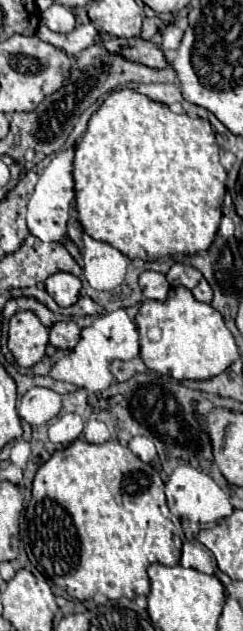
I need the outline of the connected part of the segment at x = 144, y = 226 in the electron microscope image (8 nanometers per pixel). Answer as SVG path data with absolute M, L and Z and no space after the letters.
M118 90L112 92L102 106L92 114L86 132L76 144L76 156L74 156L74 190L76 190L76 208L78 208L78 220L88 236L100 242L110 242L114 248L122 250L130 260L144 260L154 262L164 256L174 254L198 254L204 252L216 238L220 218L222 218L222 206L224 206L224 194L226 194L226 170L220 164L220 150L214 138L214 132L210 128L208 120L202 118L190 118L188 114L174 114L162 104L146 98L144 94L138 94L134 90Z

